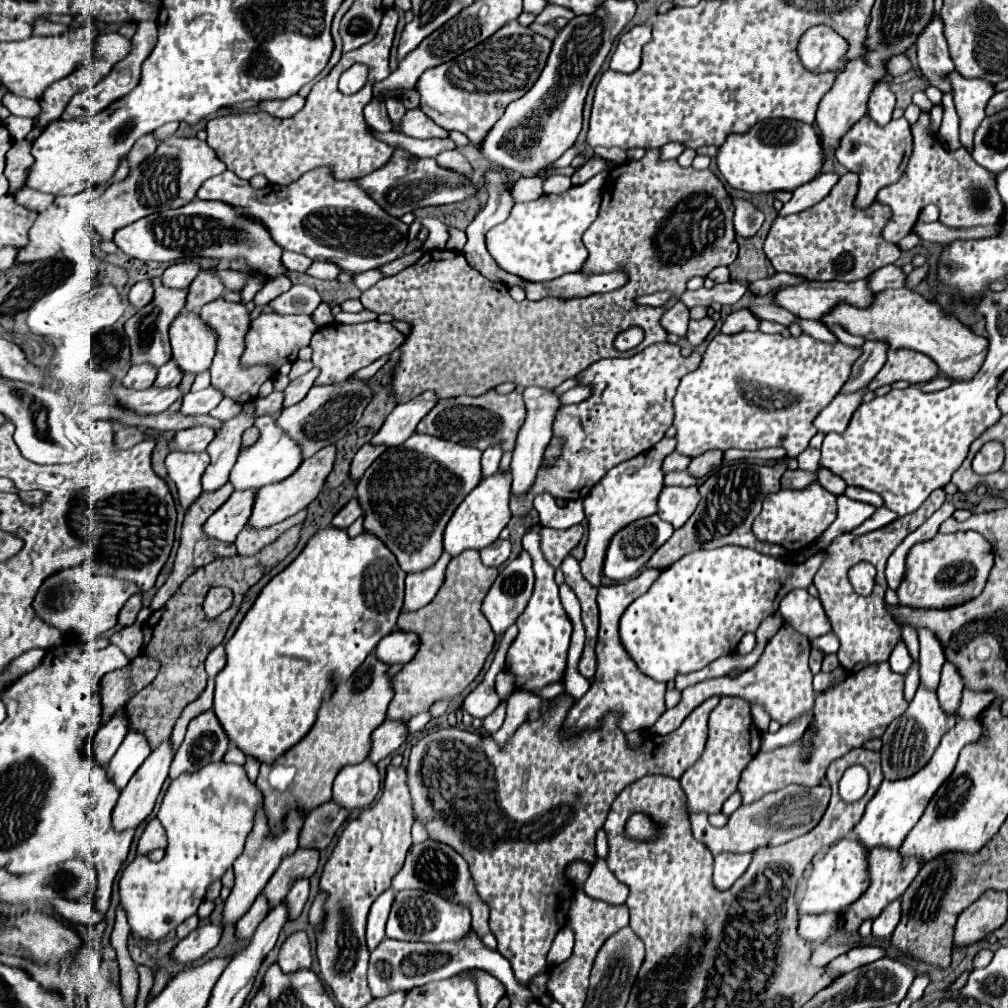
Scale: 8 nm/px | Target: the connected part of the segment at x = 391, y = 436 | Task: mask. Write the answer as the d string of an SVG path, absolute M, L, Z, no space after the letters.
M424 392L410 402L398 404L392 414L384 420L382 428L376 432L376 436L370 440L370 444L384 444L384 446L400 446L414 430L416 424L432 410L432 406L438 402L434 392Z

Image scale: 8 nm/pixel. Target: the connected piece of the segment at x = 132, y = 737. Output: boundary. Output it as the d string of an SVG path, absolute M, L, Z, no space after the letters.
M128 732L128 736L124 738L118 752L108 764L108 774L112 776L112 782L118 790L122 790L128 784L128 780L148 758L148 754L150 754L150 746L146 738L142 738L142 734L138 732Z

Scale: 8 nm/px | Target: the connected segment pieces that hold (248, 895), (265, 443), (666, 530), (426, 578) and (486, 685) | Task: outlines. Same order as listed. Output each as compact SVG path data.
M260 812L254 820L254 828L246 840L244 852L236 858L234 862L234 874L236 874L236 884L228 896L228 900L224 902L224 912L222 912L222 922L220 926L226 928L230 924L236 924L238 918L242 918L248 908L252 906L252 902L256 900L256 896L262 892L262 888L266 886L266 882L270 880L270 876L276 872L276 868L280 866L280 862L290 856L294 850L298 848L298 836L276 836L268 830L266 824L266 816L264 812Z
M268 414L268 416L260 416L256 418L256 428L260 430L260 438L256 440L256 444L252 446L242 446L238 460L230 472L230 482L234 486L234 490L252 490L252 488L262 488L268 484L278 484L282 480L286 480L288 476L292 476L300 462L302 462L302 454L298 444L288 438L276 424L274 424L274 416L276 414Z
M648 516L642 520L632 522L630 526L626 526L624 530L620 530L606 552L606 560L604 560L604 576L608 576L614 582L624 582L628 578L634 578L644 566L646 562L652 558L652 554L672 536L674 528L670 522L664 522L660 516Z
M444 552L436 566L418 572L418 574L408 574L406 576L406 598L404 598L404 610L414 612L426 606L438 592L442 580L444 580L444 570L450 562L450 556Z
M510 626L504 632L500 648L498 648L498 652L496 652L496 656L492 660L492 666L486 672L484 680L464 698L462 710L466 710L470 716L486 718L498 706L498 694L494 690L494 680L498 676L498 670L504 670L504 654L506 654L506 648L512 644L514 638L516 638L516 626Z

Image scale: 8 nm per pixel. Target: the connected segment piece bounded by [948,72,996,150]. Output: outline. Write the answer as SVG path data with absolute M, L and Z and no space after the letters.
M958 72L948 74L948 82L952 84L954 106L960 118L960 142L972 150L972 138L976 126L984 120L984 108L992 98L994 84L980 78L964 78Z

